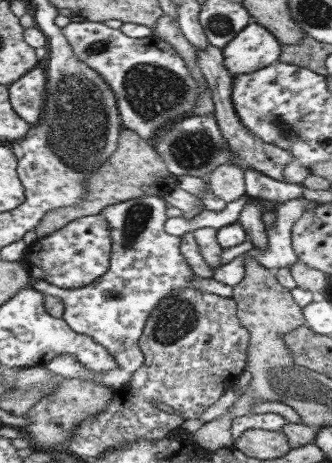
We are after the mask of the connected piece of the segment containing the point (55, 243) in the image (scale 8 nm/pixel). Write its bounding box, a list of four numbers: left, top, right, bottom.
[21,213,112,289]

